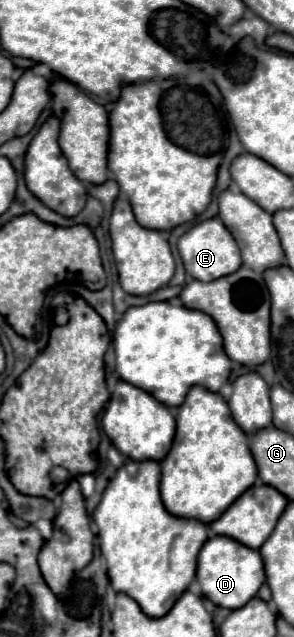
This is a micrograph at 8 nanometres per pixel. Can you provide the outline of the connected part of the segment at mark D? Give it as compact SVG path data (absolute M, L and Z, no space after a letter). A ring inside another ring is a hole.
M216 535L204 543L198 555L196 577L200 581L204 597L214 605L226 609L238 609L244 603L248 603L248 599L252 599L258 593L260 585L266 581L262 555L256 549L250 549L240 541L224 535Z

